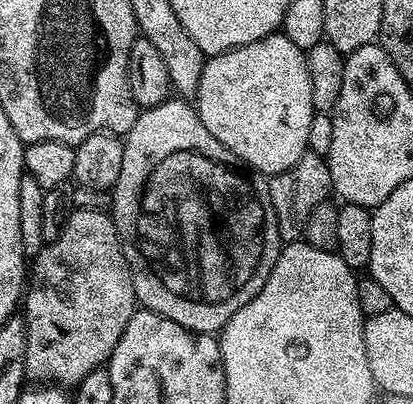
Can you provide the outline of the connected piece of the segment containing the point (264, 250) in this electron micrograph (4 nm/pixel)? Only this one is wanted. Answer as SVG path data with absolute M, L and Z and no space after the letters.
M168 100L160 106L148 106L140 113L133 128L123 138L123 155L121 156L121 176L117 176L117 184L110 191L111 206L109 213L115 220L115 227L125 252L125 260L131 269L131 279L135 289L136 303L142 309L152 310L169 320L177 320L185 328L197 331L198 334L215 334L222 331L223 326L245 304L265 288L265 280L269 280L269 272L273 272L273 264L277 264L277 256L281 249L281 239L277 228L277 216L273 212L273 204L269 200L268 179L259 171L251 169L236 154L229 152L205 124L201 124L198 109L187 100Z

